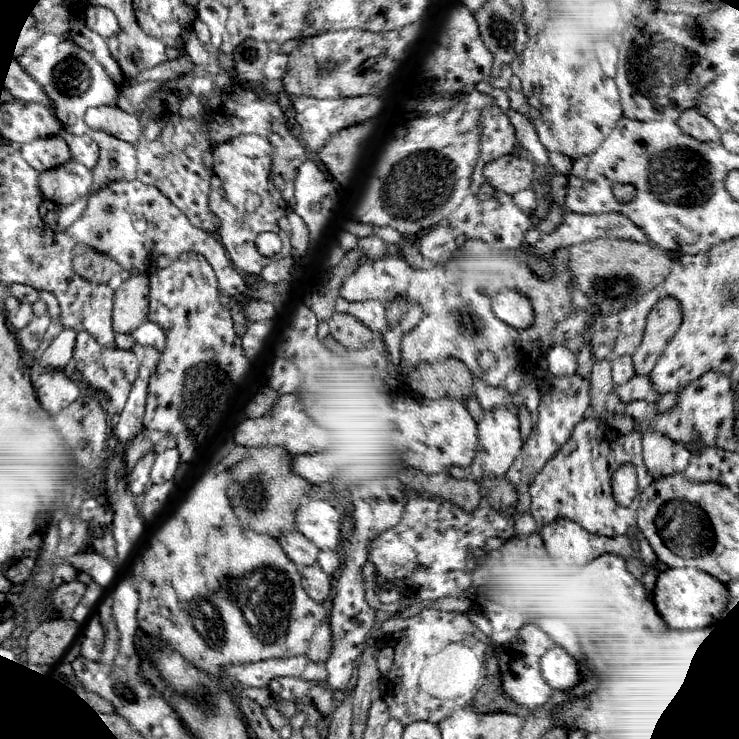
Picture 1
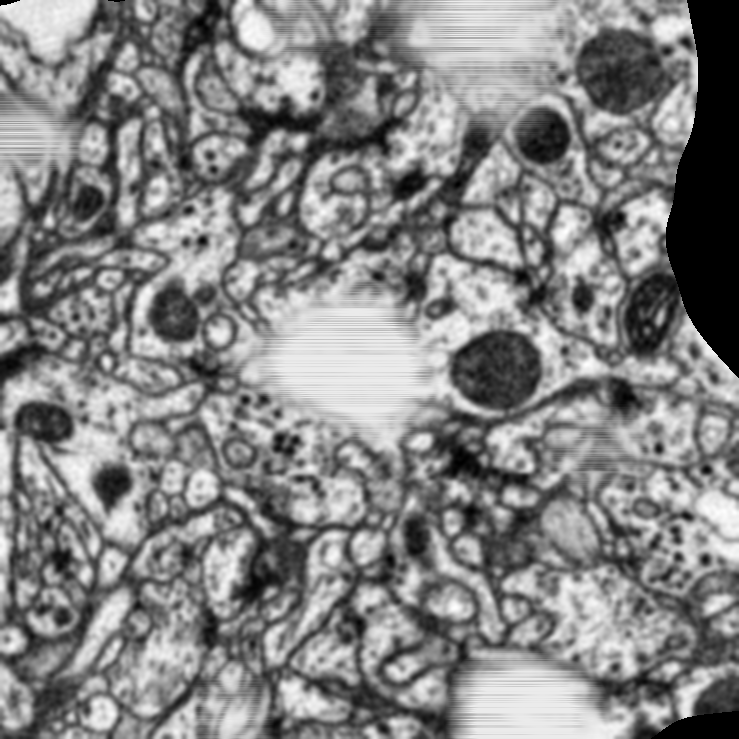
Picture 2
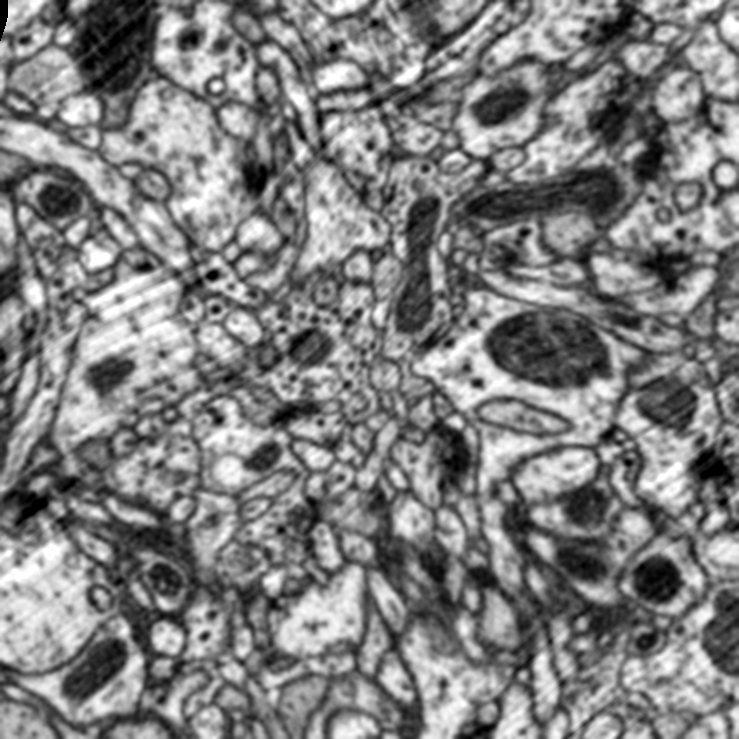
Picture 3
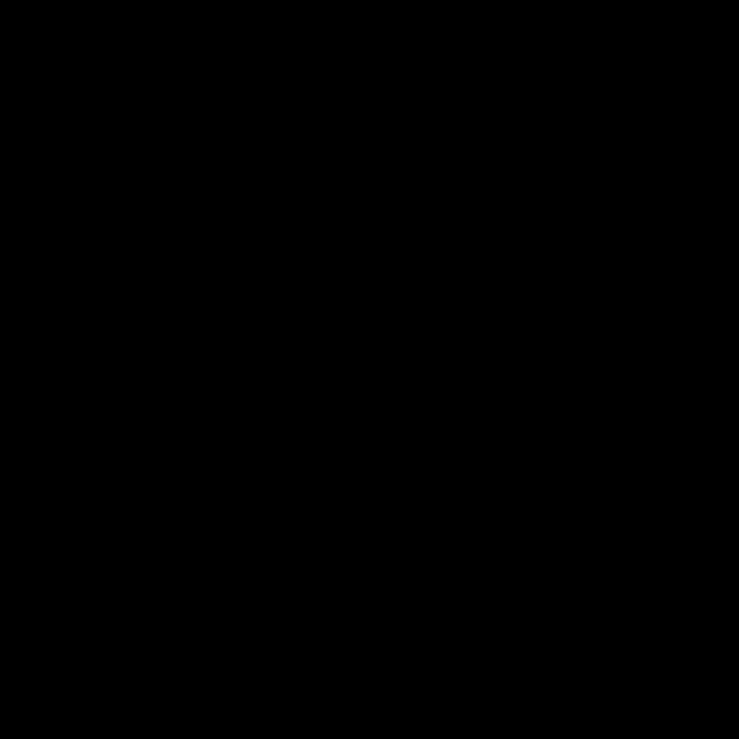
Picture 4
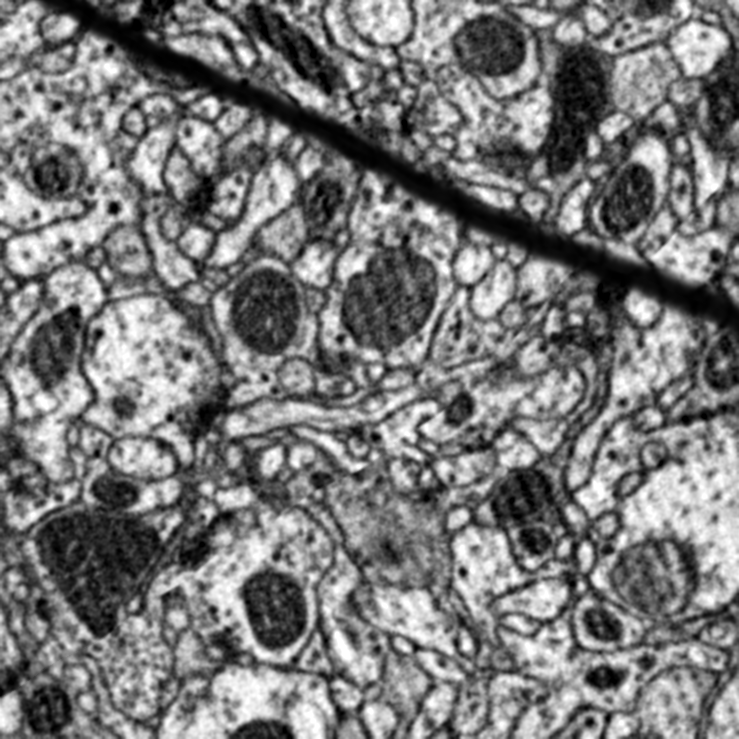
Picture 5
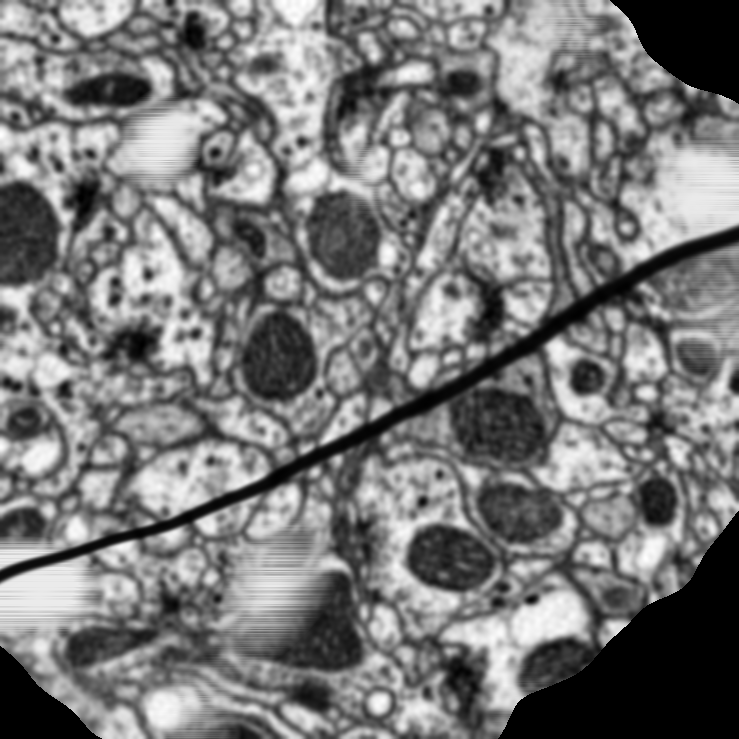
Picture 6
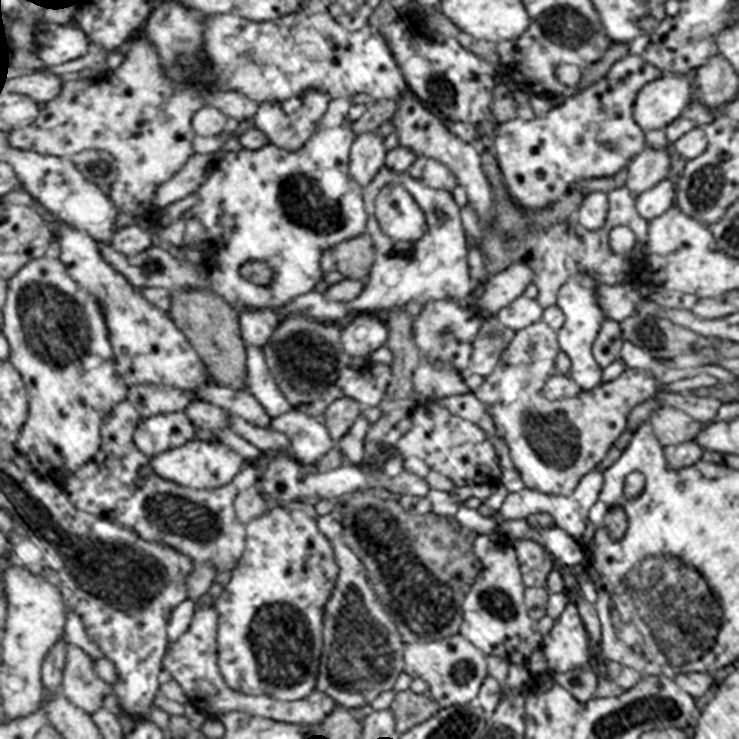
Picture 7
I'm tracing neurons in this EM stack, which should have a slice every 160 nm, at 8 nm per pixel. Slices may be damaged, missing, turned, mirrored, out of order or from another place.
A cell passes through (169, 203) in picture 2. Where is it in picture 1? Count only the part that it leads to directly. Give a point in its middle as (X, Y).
(115, 373)

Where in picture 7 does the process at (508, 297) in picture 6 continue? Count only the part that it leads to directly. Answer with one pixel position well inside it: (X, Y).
(571, 513)

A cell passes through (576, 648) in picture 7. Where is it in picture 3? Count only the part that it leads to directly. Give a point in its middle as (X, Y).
(166, 638)

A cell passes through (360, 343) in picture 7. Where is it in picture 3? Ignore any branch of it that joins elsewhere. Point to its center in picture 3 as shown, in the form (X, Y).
(358, 267)

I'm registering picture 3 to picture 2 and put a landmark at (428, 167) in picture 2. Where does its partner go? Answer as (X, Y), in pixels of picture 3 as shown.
(512, 577)

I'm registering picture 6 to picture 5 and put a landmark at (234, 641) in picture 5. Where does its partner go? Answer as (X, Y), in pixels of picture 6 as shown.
(449, 616)

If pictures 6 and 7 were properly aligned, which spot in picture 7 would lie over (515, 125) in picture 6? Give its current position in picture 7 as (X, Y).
(642, 385)

